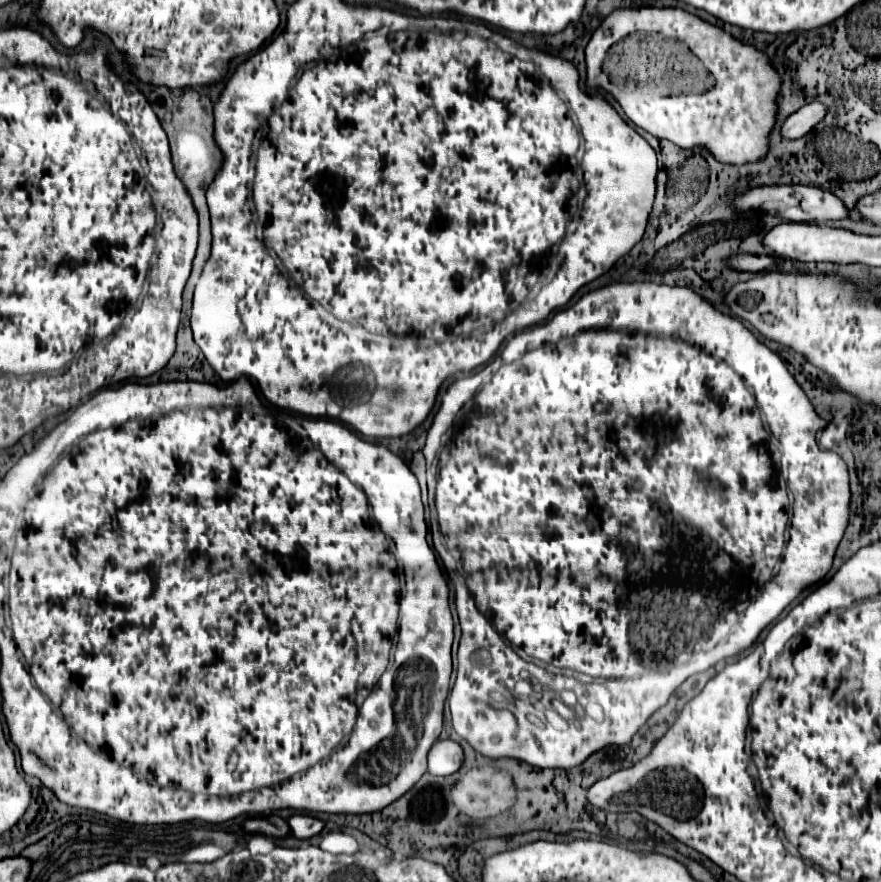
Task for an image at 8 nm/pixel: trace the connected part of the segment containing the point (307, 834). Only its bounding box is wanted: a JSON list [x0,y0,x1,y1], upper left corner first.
[290,815,324,839]

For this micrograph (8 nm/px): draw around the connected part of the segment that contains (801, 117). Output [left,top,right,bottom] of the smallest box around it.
[782,101,828,139]

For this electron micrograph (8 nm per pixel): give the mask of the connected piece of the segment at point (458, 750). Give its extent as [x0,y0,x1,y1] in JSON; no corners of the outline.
[428,739,464,777]

